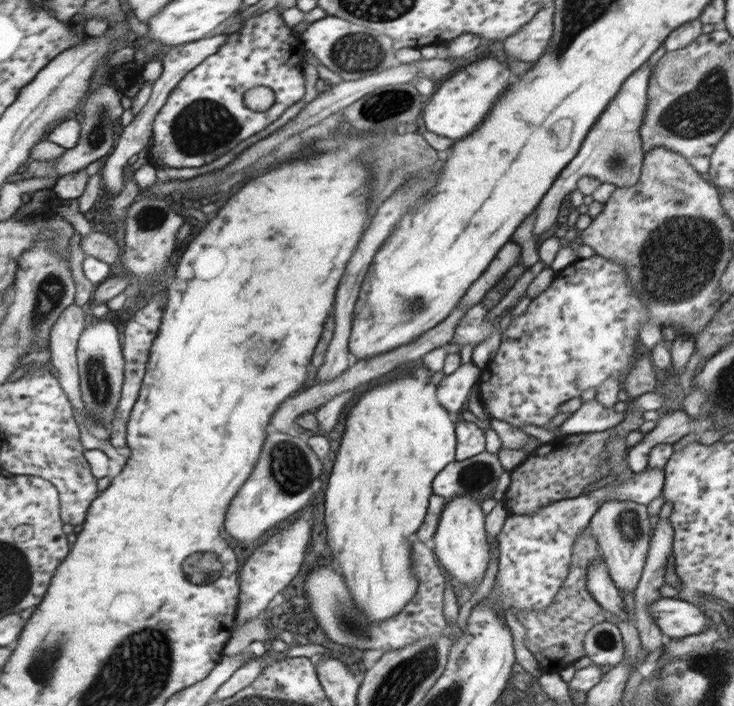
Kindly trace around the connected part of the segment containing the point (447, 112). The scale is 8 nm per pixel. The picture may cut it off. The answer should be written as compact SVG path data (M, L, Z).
M474 58L469 61L460 70L455 71L450 79L443 82L437 93L427 98L422 114L427 130L454 141L466 138L484 122L498 96L505 92L514 80L512 76L514 74L506 63L498 62L494 58Z

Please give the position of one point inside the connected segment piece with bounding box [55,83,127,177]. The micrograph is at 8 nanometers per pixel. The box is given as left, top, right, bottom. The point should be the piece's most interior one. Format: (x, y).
(102, 109)

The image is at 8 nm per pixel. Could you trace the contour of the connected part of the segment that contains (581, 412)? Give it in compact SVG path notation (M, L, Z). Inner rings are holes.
M595 398L588 403L582 403L581 407L559 426L560 437L615 428L623 421L623 417L624 414L617 413L614 408L602 406Z

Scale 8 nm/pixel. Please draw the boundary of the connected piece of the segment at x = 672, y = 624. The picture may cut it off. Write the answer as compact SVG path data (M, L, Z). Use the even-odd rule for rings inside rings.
M660 598L649 608L656 626L666 636L687 637L705 631L712 626L710 612L701 610L696 604L678 598Z

